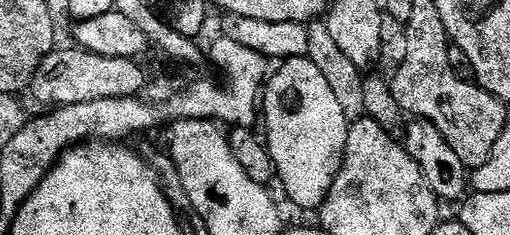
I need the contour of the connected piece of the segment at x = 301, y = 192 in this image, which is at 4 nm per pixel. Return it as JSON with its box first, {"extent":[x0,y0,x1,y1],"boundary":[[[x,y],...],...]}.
{"extent":[262,57,349,210],"boundary":[[[292,57],[269,76],[262,92],[262,125],[268,128],[266,144],[272,156],[275,176],[284,184],[288,197],[300,209],[319,210],[328,198],[330,187],[344,162],[349,121],[322,71],[314,67],[309,57]]]}

